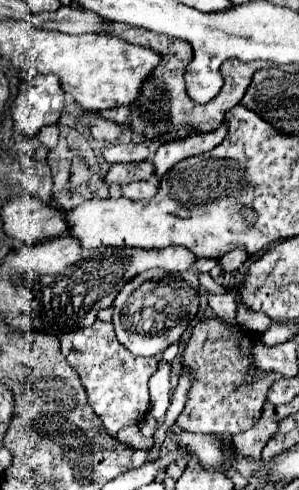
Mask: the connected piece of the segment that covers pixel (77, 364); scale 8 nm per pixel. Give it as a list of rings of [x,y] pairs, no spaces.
[[[96,320],[90,328],[64,334],[60,342],[62,354],[78,372],[82,386],[88,392],[88,404],[104,422],[110,436],[116,436],[122,426],[138,424],[146,416],[150,406],[148,380],[158,368],[156,358],[132,356],[126,348],[122,348],[122,344],[118,344],[112,324],[104,324],[100,320]]]

